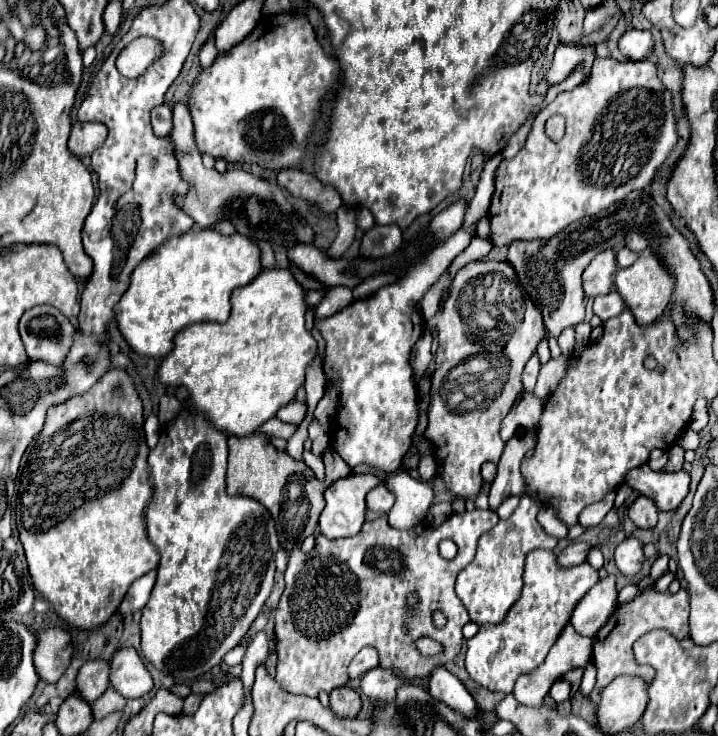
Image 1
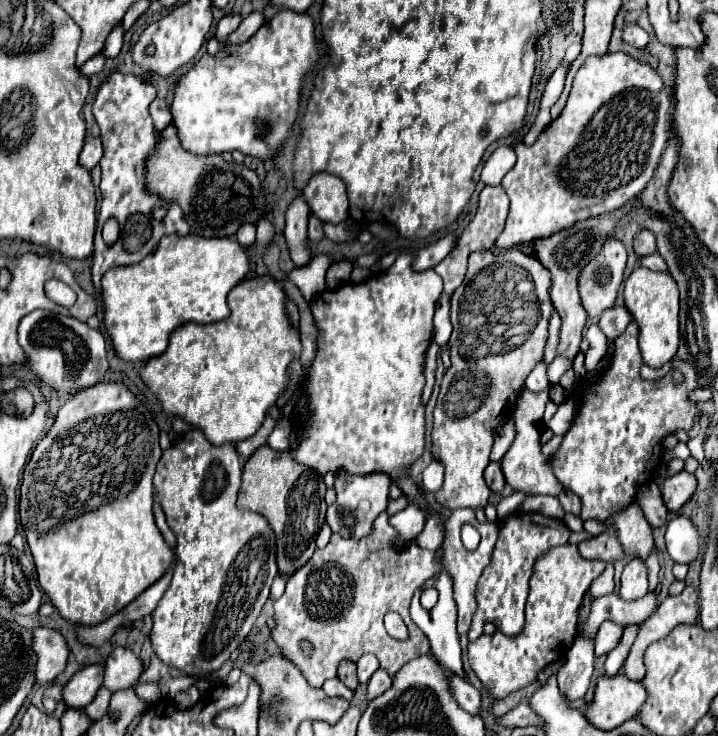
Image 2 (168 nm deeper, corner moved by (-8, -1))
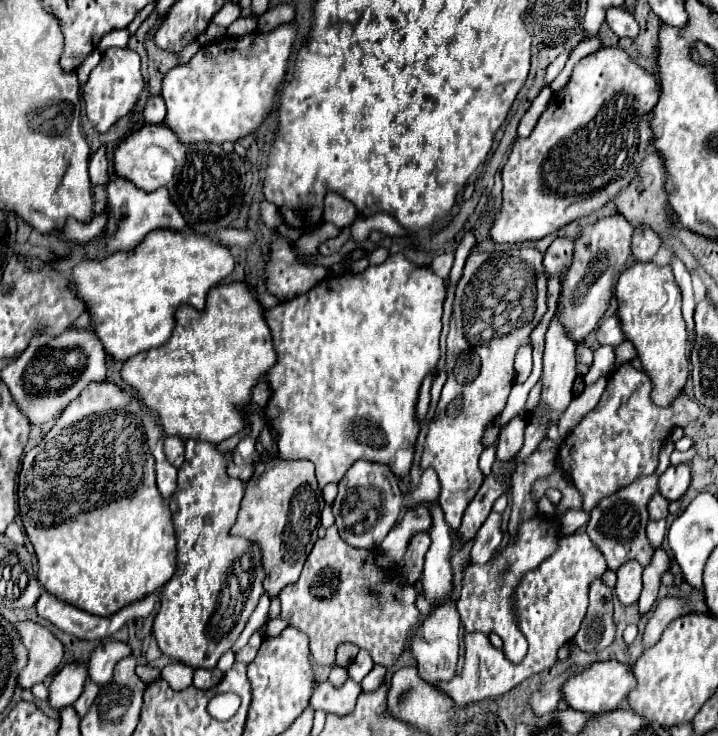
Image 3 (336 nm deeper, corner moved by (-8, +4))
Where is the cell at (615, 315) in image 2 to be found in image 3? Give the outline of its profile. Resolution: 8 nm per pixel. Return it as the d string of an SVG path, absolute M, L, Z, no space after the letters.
M616 314L600 322L600 326L596 328L596 338L600 344L608 344L608 346L618 346L624 342L624 334L622 334L620 320Z

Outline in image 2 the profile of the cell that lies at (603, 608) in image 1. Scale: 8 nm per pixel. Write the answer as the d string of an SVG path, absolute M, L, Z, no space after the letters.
M576 635L566 663L558 671L558 687L568 699L576 701L586 695L594 671L594 635Z

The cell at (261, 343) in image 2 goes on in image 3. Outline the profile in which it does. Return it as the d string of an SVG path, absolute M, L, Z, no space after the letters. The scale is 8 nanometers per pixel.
M242 282L232 284L220 284L208 292L204 310L180 306L176 310L174 318L174 330L166 344L152 348L144 354L132 356L122 366L122 380L132 386L132 390L138 394L140 402L158 416L158 422L162 426L164 436L178 436L182 440L202 440L210 444L218 444L234 434L238 434L244 424L244 412L238 410L238 406L248 406L252 388L256 382L260 382L268 368L272 368L276 360L276 352L272 348L270 330L264 320L264 310L256 300L256 294Z

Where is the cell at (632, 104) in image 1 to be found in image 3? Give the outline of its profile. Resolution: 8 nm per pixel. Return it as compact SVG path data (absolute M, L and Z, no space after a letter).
M600 48L592 54L588 54L586 58L582 58L576 66L574 66L574 72L568 80L568 84L560 90L560 92L554 92L548 108L544 110L544 114L540 116L536 128L532 130L532 134L528 138L516 138L516 142L512 144L512 150L510 150L510 156L508 156L508 162L506 166L502 168L502 182L504 182L504 190L502 190L502 208L500 212L496 214L496 218L492 220L492 226L490 226L490 238L494 244L522 244L522 242L532 242L532 240L540 240L552 232L556 232L558 228L570 224L572 220L576 218L582 218L582 216L588 216L592 212L596 212L598 208L602 208L604 204L612 202L614 196L630 184L632 176L636 176L636 168L638 164L642 162L644 158L644 152L646 152L646 146L650 144L652 140L652 132L650 132L650 126L648 126L648 112L656 106L658 102L658 96L660 96L660 86L658 82L654 80L654 74L648 74L644 68L640 68L630 56L626 56L626 52L622 48Z

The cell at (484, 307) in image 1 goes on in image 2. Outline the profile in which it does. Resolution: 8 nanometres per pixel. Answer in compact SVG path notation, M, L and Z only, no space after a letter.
M476 251L468 259L466 277L450 297L450 319L454 325L450 337L450 359L452 365L446 369L438 403L434 409L434 429L432 429L432 455L444 461L446 477L442 489L436 493L436 501L444 509L476 509L486 507L490 497L490 487L486 485L482 473L490 463L490 451L494 445L494 431L512 417L518 395L524 389L528 373L542 361L546 339L548 339L548 321L554 313L550 299L550 273L536 261L532 255L520 251L492 253Z

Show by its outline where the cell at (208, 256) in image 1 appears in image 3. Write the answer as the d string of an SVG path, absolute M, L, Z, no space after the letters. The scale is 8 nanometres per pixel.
M154 230L130 250L106 258L82 260L72 268L74 296L88 308L92 330L114 360L128 358L164 344L174 328L174 312L182 304L204 308L208 290L234 270L230 250L210 238L186 236L176 230Z

